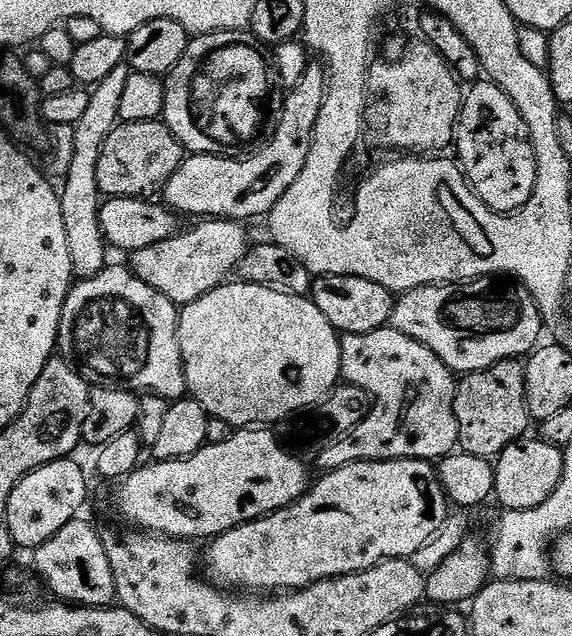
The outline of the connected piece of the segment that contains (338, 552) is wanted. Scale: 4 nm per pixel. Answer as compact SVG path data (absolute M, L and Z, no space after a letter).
M360 460L354 464L348 464L337 468L333 472L326 472L320 477L322 480L312 485L305 495L300 496L291 506L280 508L278 512L272 512L270 516L264 516L258 520L247 522L243 526L235 526L227 530L222 536L214 536L208 545L209 553L203 556L203 572L216 587L222 590L244 590L249 594L284 594L296 592L299 588L306 588L320 580L330 580L336 576L346 576L356 572L366 572L368 568L374 568L382 560L399 560L412 558L415 550L429 541L439 528L451 515L451 503L443 490L437 469L428 460Z

